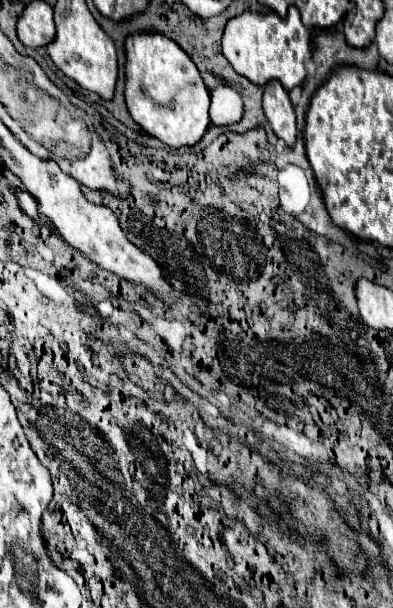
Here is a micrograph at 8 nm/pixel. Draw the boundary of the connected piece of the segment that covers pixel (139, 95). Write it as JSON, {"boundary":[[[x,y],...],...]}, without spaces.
{"boundary":[[[142,32],[126,40],[126,106],[136,124],[172,148],[194,146],[210,126],[210,96],[198,68],[164,36]]]}

